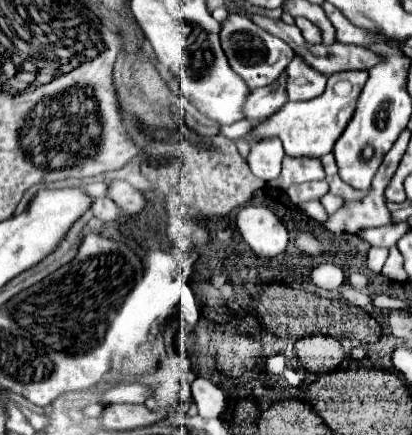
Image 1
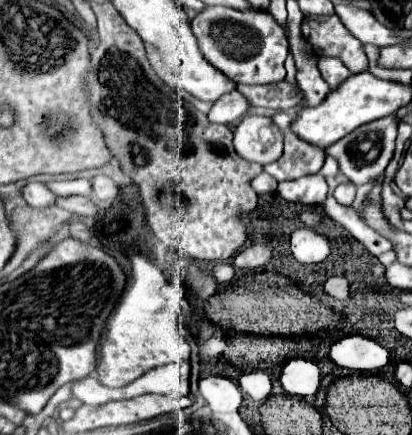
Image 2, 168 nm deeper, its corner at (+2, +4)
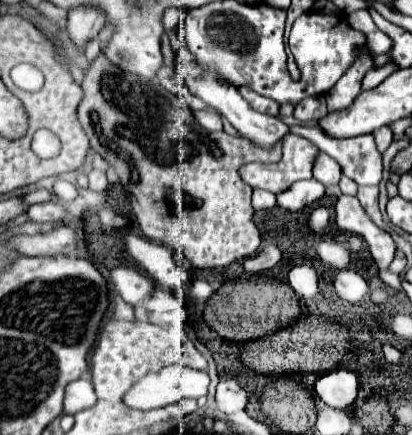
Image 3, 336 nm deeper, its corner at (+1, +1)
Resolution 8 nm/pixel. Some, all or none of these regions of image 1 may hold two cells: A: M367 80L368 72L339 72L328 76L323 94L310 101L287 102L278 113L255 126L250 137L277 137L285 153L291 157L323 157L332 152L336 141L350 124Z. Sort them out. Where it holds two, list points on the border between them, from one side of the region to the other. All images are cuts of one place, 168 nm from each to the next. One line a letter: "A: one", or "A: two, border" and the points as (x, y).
A: one

